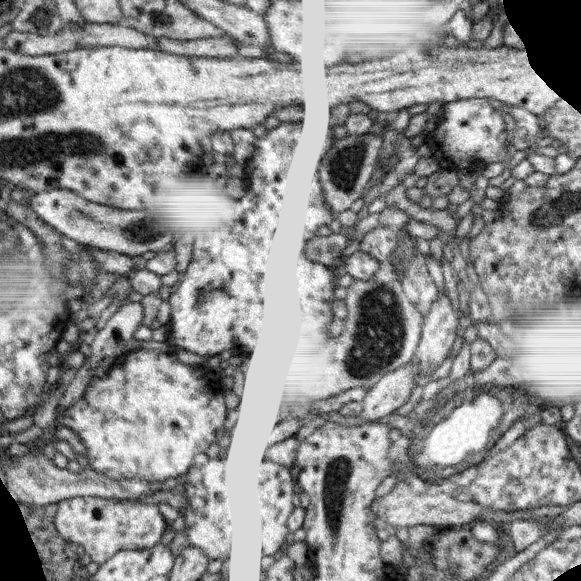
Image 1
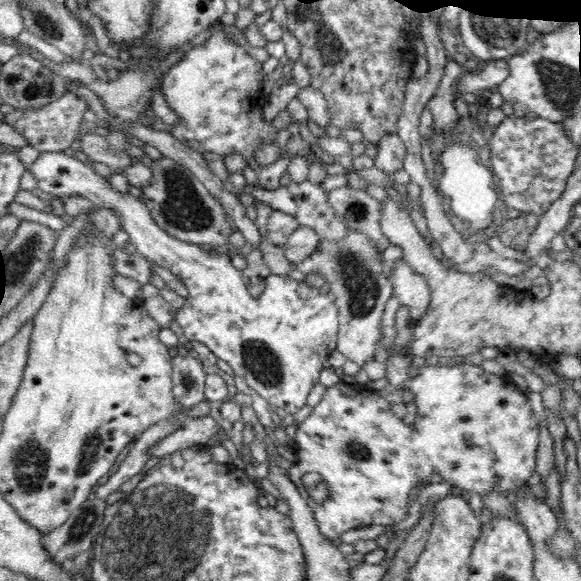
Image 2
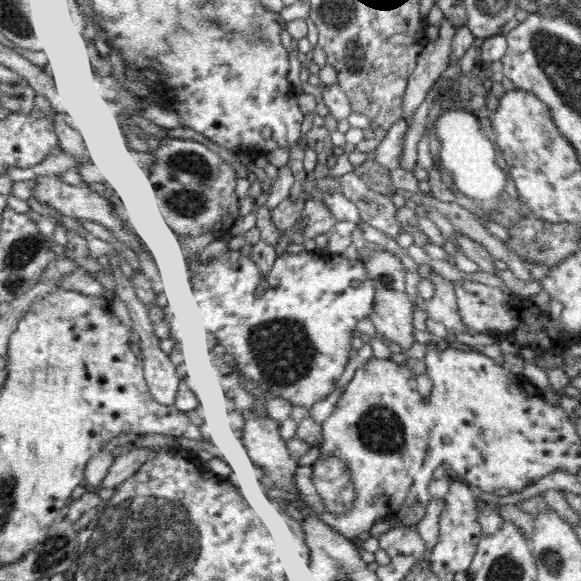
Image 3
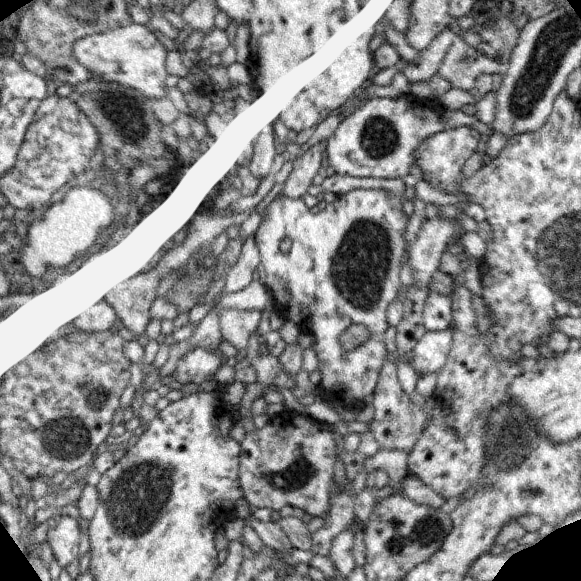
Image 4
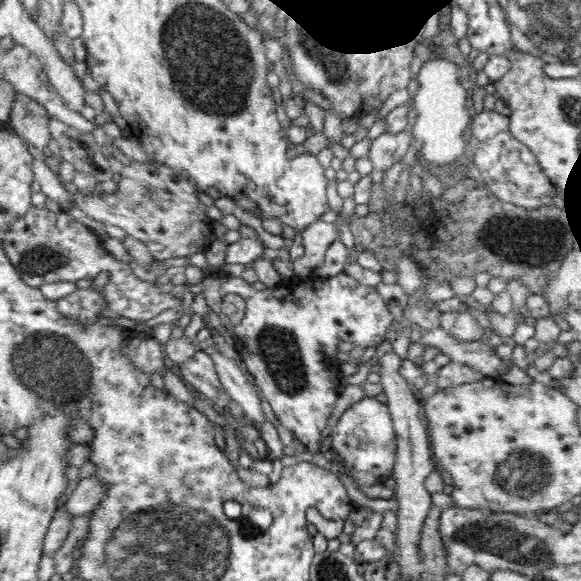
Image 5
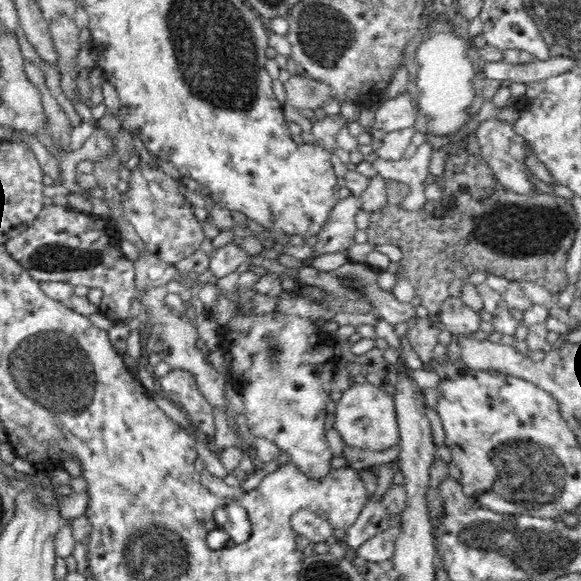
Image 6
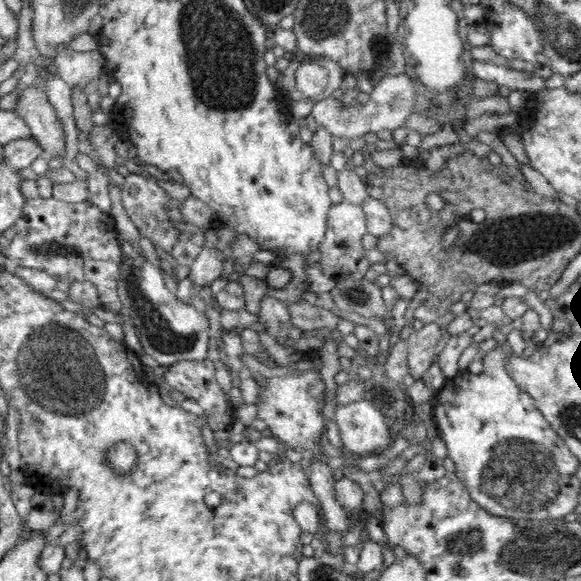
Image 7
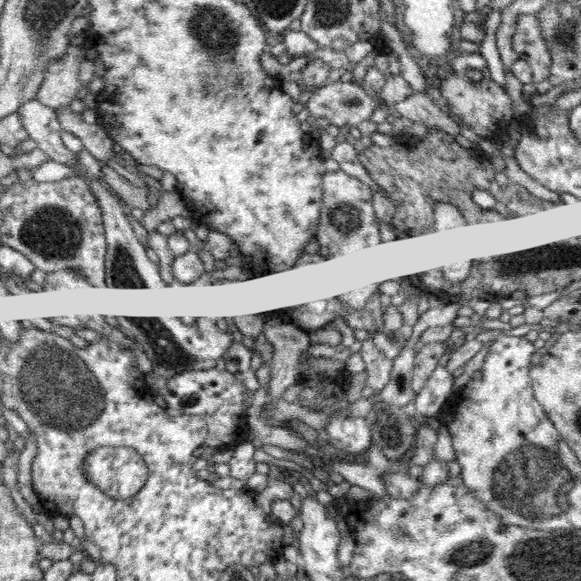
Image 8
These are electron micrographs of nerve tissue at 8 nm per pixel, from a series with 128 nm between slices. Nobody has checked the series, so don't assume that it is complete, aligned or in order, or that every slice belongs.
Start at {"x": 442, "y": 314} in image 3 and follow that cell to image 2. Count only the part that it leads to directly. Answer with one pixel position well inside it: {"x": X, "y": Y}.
{"x": 410, "y": 287}

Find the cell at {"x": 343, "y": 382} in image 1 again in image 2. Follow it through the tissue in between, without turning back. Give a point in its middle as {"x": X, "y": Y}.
{"x": 355, "y": 270}

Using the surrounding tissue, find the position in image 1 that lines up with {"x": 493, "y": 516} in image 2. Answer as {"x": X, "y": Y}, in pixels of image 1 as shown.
{"x": 159, "y": 555}

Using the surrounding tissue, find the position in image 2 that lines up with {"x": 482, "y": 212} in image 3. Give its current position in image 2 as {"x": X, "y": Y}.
{"x": 466, "y": 214}

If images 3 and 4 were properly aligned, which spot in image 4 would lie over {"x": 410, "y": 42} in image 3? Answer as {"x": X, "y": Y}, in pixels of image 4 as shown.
{"x": 50, "y": 355}

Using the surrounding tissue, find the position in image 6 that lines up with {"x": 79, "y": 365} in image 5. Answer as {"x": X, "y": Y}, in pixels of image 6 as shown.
{"x": 79, "y": 369}

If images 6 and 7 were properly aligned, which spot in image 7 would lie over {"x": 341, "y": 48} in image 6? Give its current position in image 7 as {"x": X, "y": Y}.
{"x": 337, "y": 28}

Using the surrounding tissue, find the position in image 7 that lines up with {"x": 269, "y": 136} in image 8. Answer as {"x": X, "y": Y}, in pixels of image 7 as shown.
{"x": 269, "y": 148}

